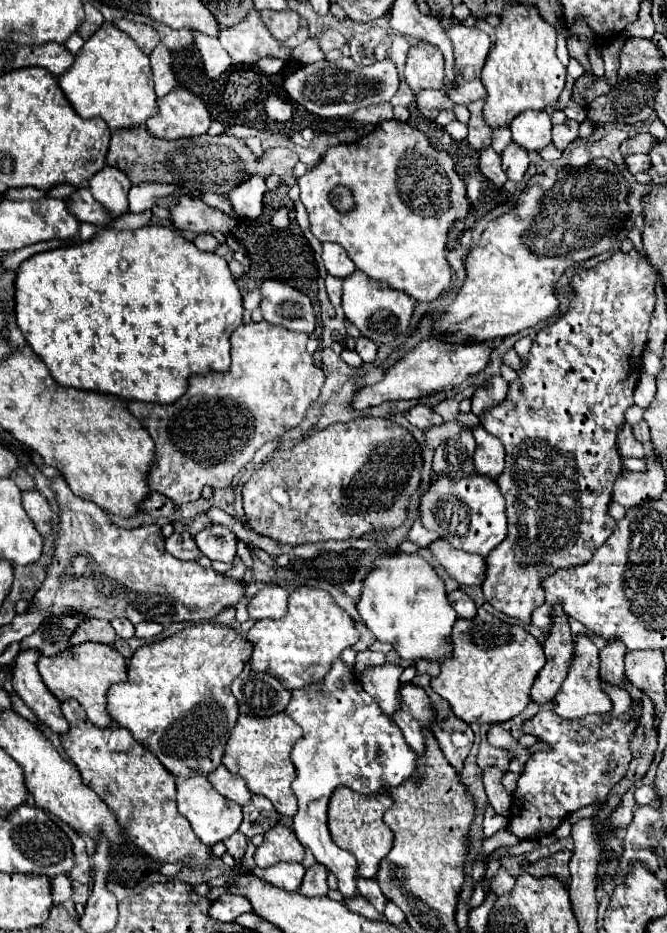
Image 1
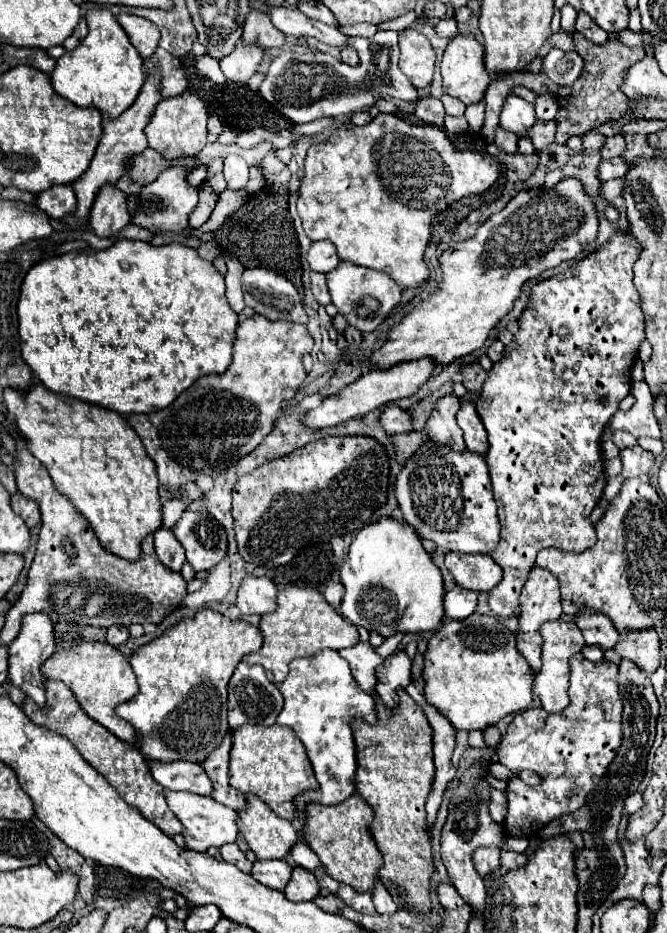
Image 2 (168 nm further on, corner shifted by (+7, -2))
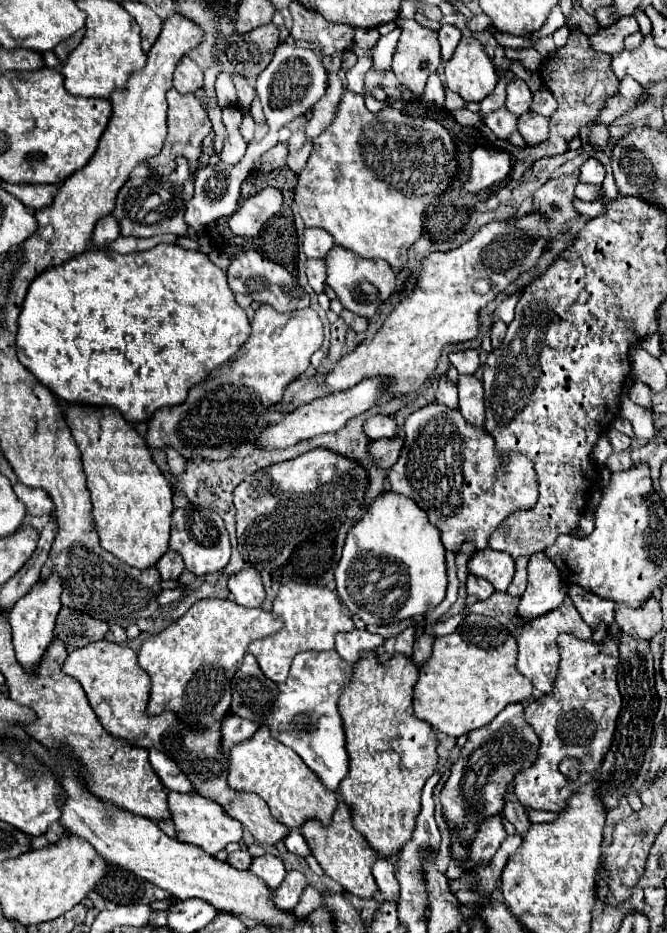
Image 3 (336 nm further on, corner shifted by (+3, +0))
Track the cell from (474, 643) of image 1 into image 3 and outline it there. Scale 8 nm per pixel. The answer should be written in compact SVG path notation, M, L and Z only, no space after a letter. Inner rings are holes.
M466 615L458 629L434 641L434 653L414 685L414 713L434 729L460 737L490 723L506 705L528 703L534 685L516 669L518 645L508 627L486 615Z

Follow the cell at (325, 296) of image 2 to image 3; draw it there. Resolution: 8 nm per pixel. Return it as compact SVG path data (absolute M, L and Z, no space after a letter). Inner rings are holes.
M308 259L306 275L308 275L310 287L316 293L324 293L326 291L326 263L322 259Z

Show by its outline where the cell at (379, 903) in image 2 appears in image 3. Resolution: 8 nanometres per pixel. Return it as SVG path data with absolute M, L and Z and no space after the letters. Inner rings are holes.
M378 857L378 861L372 867L372 873L374 873L374 879L376 879L382 899L396 903L398 901L398 881L394 875L394 865L386 863L386 859Z

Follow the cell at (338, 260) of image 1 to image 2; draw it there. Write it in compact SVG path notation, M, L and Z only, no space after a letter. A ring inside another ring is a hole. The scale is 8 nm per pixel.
M314 241L310 251L308 251L308 263L312 271L318 273L328 273L334 269L334 265L340 263L334 245L330 245L330 241Z

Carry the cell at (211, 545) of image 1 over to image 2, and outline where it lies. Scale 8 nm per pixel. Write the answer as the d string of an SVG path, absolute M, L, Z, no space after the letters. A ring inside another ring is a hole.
M184 511L172 529L194 571L208 571L226 555L226 531L210 515Z

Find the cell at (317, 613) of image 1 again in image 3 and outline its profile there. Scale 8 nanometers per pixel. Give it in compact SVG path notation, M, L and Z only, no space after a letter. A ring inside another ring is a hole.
M288 581L278 589L278 595L274 597L274 603L272 603L272 613L284 619L284 627L262 641L250 643L248 653L252 653L258 659L260 669L274 683L282 683L286 679L290 661L294 659L296 653L330 651L334 649L336 633L354 629L350 611L342 605L338 595L326 587L318 587L318 584Z

